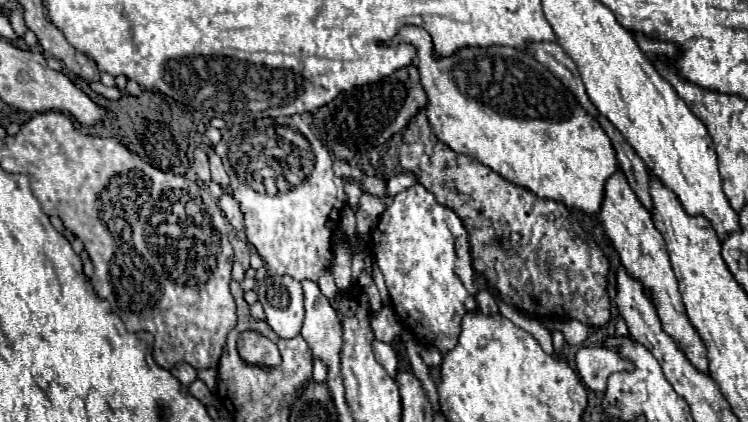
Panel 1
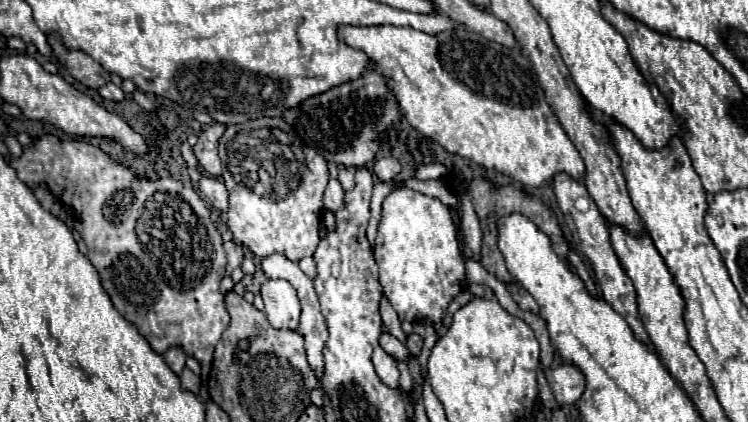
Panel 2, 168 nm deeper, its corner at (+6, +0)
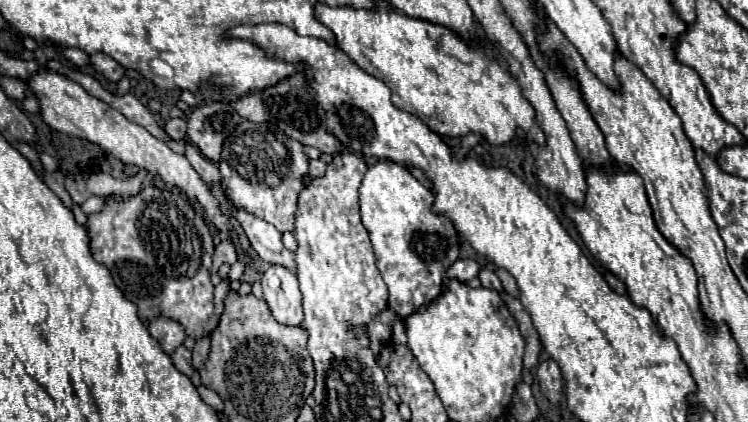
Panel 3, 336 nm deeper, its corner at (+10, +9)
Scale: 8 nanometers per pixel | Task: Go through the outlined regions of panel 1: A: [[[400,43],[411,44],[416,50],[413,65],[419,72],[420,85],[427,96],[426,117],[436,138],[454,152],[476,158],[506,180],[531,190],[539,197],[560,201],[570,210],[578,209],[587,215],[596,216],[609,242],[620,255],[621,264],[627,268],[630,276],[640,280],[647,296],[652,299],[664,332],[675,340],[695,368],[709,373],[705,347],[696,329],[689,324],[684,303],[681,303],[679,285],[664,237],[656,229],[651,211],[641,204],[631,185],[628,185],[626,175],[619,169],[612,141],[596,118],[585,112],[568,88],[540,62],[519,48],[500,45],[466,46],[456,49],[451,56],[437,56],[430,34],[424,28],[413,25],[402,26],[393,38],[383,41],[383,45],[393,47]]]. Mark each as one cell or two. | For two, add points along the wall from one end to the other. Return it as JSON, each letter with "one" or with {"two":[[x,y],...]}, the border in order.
{"A":{"two":[[618,168],[603,184],[603,197],[596,215]]}}

